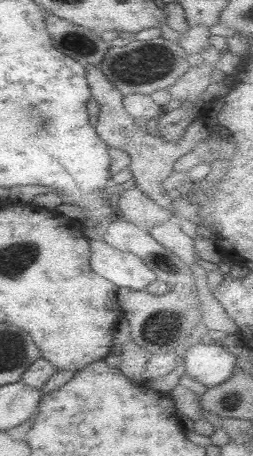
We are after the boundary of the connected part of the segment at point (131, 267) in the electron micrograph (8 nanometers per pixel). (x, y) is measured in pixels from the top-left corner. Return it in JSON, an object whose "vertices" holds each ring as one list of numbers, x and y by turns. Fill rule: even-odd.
{"vertices":[[88,239,92,253,90,267,96,275,128,289,144,289,146,285,156,280,154,273,136,255,110,249,102,241]]}

